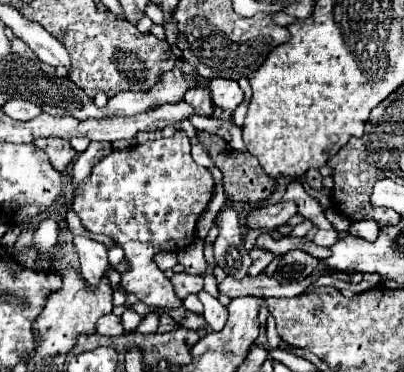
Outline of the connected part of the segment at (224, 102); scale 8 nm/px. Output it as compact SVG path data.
M214 78L210 80L210 94L214 106L226 112L234 112L236 106L244 100L244 94L238 86L236 80L226 80L226 78Z

